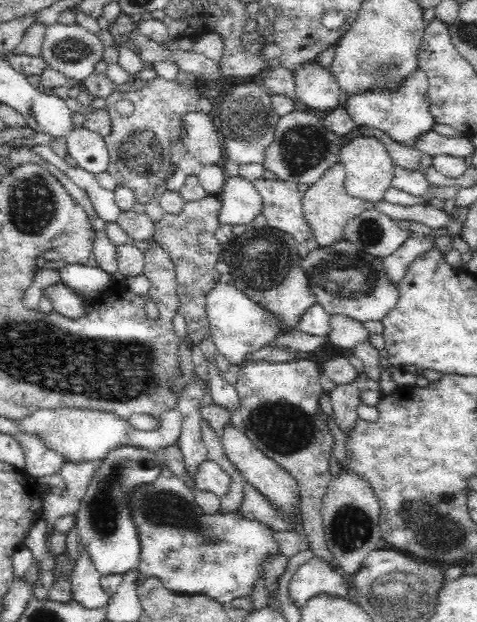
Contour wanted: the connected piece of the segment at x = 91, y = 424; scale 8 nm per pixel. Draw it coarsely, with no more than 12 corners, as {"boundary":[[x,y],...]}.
{"boundary":[[35,411],[19,419],[68,462],[98,463],[119,446],[158,454],[178,442],[183,417],[133,428],[112,412]]}

